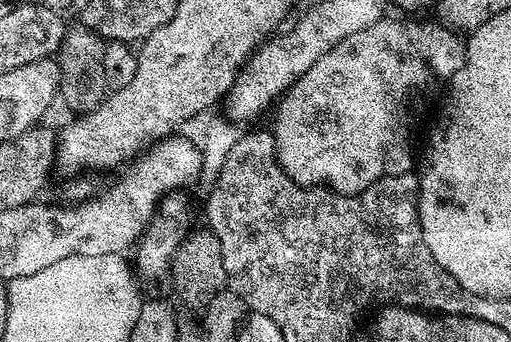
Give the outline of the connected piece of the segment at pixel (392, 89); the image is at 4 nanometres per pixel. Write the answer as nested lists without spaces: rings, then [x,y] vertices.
[[[379,20],[352,32],[344,40],[340,40],[308,72],[304,72],[293,82],[286,93],[278,99],[274,114],[274,130],[272,129],[272,150],[278,153],[278,162],[281,173],[290,179],[291,183],[303,188],[322,188],[327,186],[327,191],[338,196],[359,194],[369,188],[373,182],[386,178],[390,174],[409,174],[416,166],[416,150],[414,154],[414,125],[418,122],[418,113],[426,102],[426,93],[434,86],[437,78],[449,79],[450,75],[457,72],[466,59],[466,44],[461,33],[455,32],[450,26],[438,22],[386,22]]]

